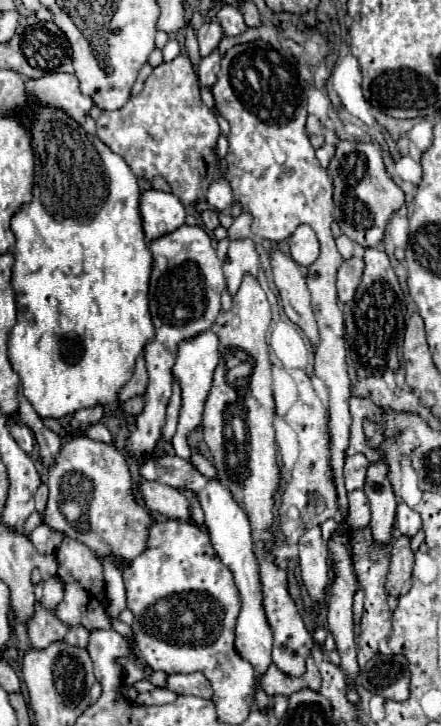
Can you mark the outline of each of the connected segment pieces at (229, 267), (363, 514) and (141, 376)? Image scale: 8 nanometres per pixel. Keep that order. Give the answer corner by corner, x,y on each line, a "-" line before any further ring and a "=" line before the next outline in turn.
245,237
245,239
235,239
229,243
229,261
223,263
223,271
225,271
225,279
227,279
227,289
233,295
245,273
251,273
253,277
257,277
259,271
259,255
255,249
255,239
=
355,489
349,493
349,527
353,531
365,529
369,525
369,501
363,489
=
143,353
137,357
135,369
133,369
133,377
121,387
119,391
119,401
125,403
127,399
135,397
135,395
143,395
147,389
147,369
145,369
145,359

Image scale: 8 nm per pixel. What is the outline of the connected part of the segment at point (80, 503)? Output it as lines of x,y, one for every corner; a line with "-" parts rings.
73,437
65,441
55,463
49,467
47,485
49,501
45,523
51,529
63,531
67,533
67,537
85,543
101,559
107,553
113,553
119,559
121,567
125,565
125,561
137,557
145,549
151,515
133,495
127,459
113,445
99,443
87,437

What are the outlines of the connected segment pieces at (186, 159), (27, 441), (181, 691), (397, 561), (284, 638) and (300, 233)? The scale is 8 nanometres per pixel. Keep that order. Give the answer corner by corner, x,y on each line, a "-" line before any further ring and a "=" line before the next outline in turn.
187,55
153,69
143,91
133,95
121,109
103,111
97,119
97,137
119,153
139,179
163,177
183,205
205,201
207,185
219,177
215,141
219,125
201,101
197,75
=
11,425
11,433
13,433
13,439
17,441
17,445
25,451
25,453
31,453
33,451
33,433
29,427
25,425
=
203,673
169,675
167,689
175,691
177,695
195,695
195,697
203,697
203,699
211,699
213,697
213,687
205,679
=
401,535
393,539
391,551
391,567
387,573
387,593
393,597
401,597
411,587
411,571
413,571
413,551
409,547
411,539
=
255,547
255,555
257,555
257,561
259,561
259,567
261,567
261,585
263,585
263,605
265,605
265,611
267,611
267,619
269,619
269,625
273,629
273,663
289,673
289,675
303,675
305,673
305,659
311,655
313,647
315,647
315,641
311,637
311,633
307,631
289,591
287,591
287,573
283,569
279,569
275,563
273,563
273,557
267,555
267,557
259,557
261,551
=
299,225
289,239
291,257
299,265
311,265
319,257
319,241
309,225

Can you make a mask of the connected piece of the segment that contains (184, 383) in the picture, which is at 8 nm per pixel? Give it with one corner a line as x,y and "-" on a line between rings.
209,329
205,333
199,333
197,337
191,337
187,341
181,341
179,349
177,349
177,359
175,365
171,369
173,379
181,385
181,393
183,393
183,407
181,407
181,415
179,415
179,425
177,425
177,433
175,439
177,441
185,441
185,435
189,431
193,431
199,423
201,423
201,413
203,413
203,405
205,399
209,395
211,389
211,381
213,381
213,371
217,367
219,361
219,353
217,353
217,335

